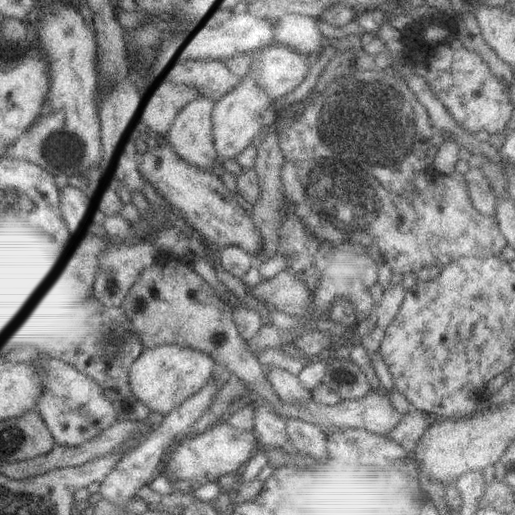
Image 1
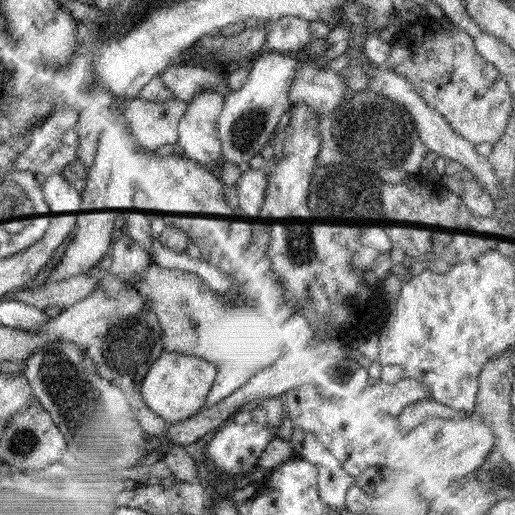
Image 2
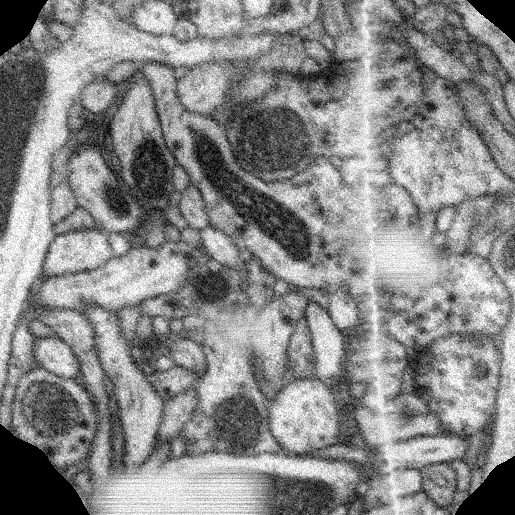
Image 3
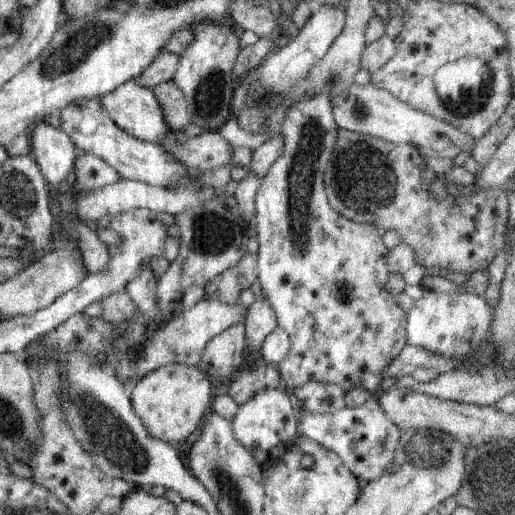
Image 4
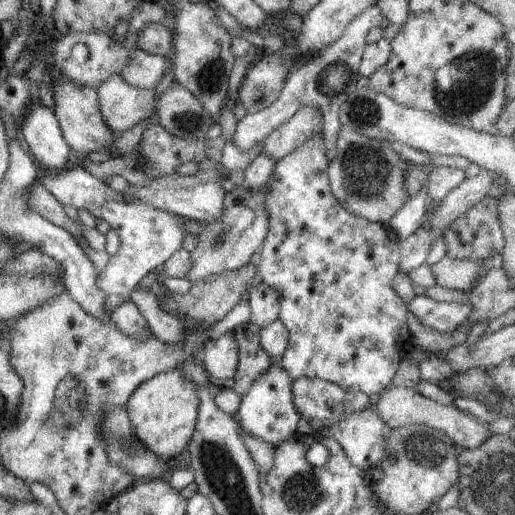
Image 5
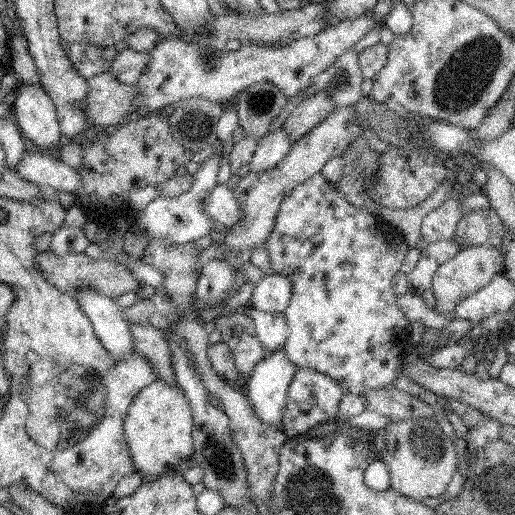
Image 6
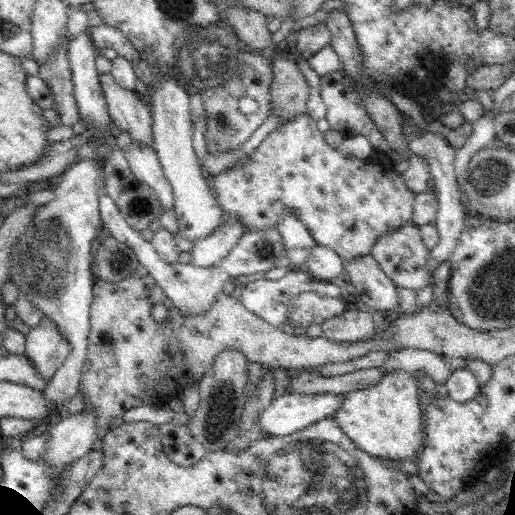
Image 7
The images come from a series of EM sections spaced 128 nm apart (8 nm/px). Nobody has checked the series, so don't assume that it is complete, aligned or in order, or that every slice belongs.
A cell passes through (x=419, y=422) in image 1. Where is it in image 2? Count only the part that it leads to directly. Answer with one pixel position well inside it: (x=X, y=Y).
(x=413, y=415)

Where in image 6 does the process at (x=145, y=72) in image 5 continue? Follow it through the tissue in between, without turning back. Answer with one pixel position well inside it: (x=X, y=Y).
(x=127, y=67)

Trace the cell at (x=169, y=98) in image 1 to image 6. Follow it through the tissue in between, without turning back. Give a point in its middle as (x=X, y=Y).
(x=107, y=102)

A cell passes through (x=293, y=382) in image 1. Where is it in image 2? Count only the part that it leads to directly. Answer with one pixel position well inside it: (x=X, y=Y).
(x=358, y=440)

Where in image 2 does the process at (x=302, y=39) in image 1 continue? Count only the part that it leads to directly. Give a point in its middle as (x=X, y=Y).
(x=287, y=36)

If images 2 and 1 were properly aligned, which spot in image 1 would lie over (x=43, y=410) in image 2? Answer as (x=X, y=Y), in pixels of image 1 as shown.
(x=25, y=403)

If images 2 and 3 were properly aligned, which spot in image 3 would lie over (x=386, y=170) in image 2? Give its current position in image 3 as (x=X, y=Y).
(x=274, y=101)

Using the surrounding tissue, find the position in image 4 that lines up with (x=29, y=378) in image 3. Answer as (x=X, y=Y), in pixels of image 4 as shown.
(x=20, y=162)

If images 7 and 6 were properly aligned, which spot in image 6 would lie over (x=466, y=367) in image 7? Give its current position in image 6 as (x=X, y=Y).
(x=238, y=492)

